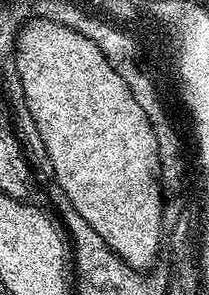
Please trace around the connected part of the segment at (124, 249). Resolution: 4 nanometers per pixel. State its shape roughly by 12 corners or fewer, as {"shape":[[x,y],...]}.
{"shape":[[33,18],[16,72],[55,181],[145,269],[158,136],[82,32]]}

